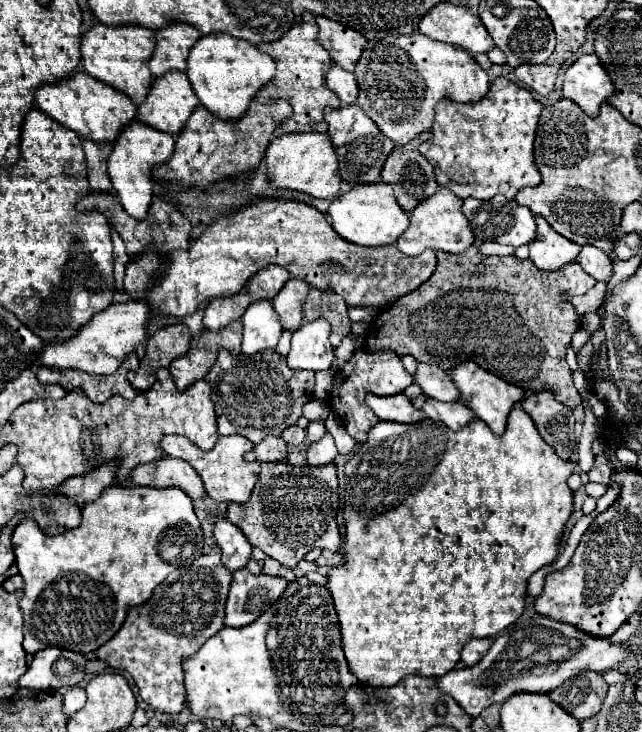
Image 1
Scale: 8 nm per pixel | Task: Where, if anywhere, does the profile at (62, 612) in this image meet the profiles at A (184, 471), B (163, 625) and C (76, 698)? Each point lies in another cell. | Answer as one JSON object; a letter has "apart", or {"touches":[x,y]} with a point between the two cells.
{"A":{"touches":[163,488]},"B":{"touches":[147,601]},"C":"apart"}

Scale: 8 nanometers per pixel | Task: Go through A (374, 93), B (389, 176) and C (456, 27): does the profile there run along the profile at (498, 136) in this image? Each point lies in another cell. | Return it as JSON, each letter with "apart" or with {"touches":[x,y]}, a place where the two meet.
{"A":{"touches":[456,102]},"B":{"touches":[427,159]},"C":"apart"}

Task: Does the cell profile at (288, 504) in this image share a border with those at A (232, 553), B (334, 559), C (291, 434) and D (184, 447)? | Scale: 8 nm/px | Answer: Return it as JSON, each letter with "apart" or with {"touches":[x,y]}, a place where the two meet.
{"A":{"touches":[240,530]},"B":{"touches":[332,549]},"C":"apart","D":{"touches":[252,489]}}

